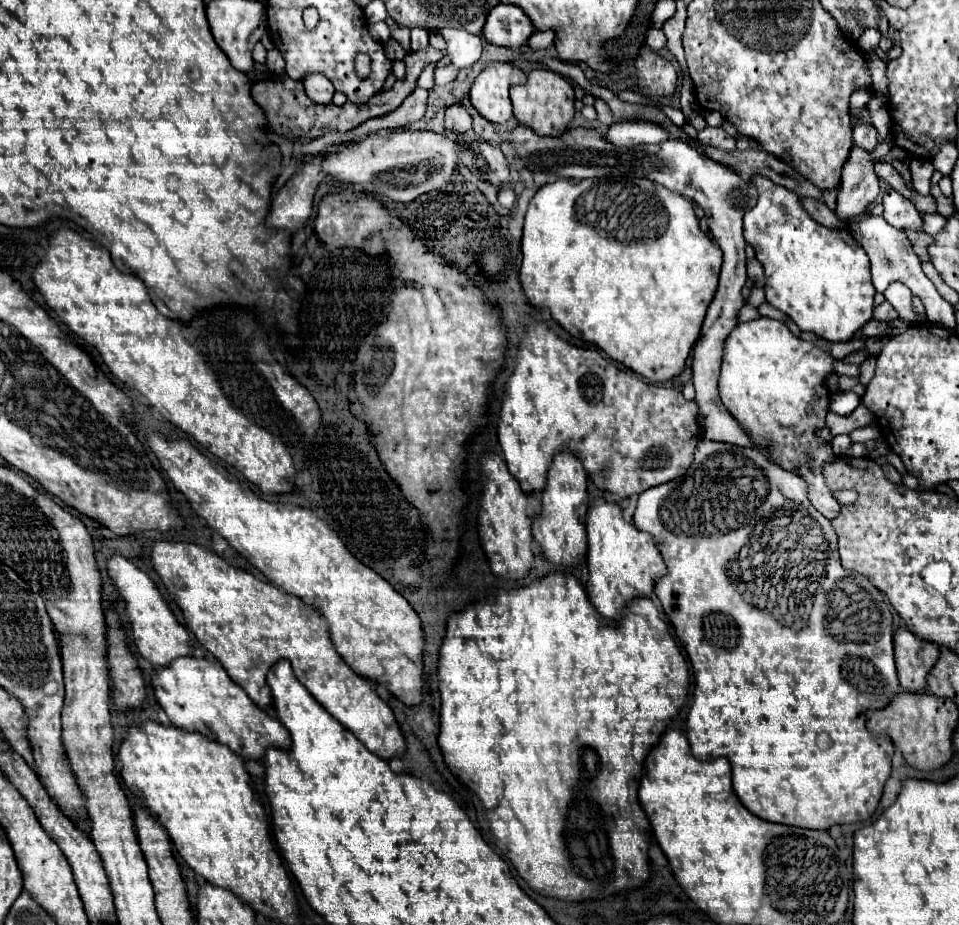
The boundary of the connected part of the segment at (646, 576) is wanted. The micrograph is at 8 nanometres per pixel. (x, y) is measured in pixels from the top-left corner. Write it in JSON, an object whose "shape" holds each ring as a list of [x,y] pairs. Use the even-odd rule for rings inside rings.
{"shape":[[[594,498],[588,504],[586,516],[586,534],[588,534],[588,582],[586,590],[592,604],[606,618],[622,612],[622,606],[634,598],[634,594],[650,596],[658,576],[666,574],[662,554],[654,542],[654,536],[636,528],[632,520],[626,520],[622,508],[616,502],[604,498]]]}

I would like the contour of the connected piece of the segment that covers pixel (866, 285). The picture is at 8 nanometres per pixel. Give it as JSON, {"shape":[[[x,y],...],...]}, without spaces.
{"shape":[[[754,174],[750,182],[758,190],[756,206],[744,214],[744,238],[754,248],[758,262],[766,274],[766,300],[774,308],[786,312],[794,324],[804,332],[814,332],[832,342],[850,340],[852,334],[872,318],[874,286],[870,280],[870,262],[866,252],[848,232],[832,232],[830,228],[814,222],[800,206],[798,194],[774,184],[770,178]]]}

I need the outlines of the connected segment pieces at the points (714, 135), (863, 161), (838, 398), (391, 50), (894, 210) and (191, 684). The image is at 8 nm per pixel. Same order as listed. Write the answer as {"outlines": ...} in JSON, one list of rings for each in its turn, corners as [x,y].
{"outlines":[[[[704,128],[702,132],[698,132],[698,142],[702,146],[714,146],[714,148],[726,150],[726,152],[736,150],[736,140],[732,136],[728,136],[722,128]]],[[[854,146],[842,168],[842,182],[836,200],[836,216],[842,220],[858,218],[878,196],[878,176],[874,172],[872,154]]],[[[840,392],[830,398],[830,410],[840,416],[850,416],[858,404],[860,404],[860,398],[856,400],[854,392]]],[[[390,38],[390,40],[386,42],[386,54],[388,54],[390,60],[402,60],[402,58],[406,56],[406,52],[402,50],[402,46],[400,46],[394,38]]],[[[890,190],[884,194],[884,218],[900,230],[918,230],[922,232],[924,220],[922,214],[916,210],[916,206],[904,198],[902,194]]],[[[198,656],[174,658],[168,666],[152,674],[154,694],[170,722],[184,730],[198,730],[216,742],[230,746],[242,758],[260,760],[266,746],[286,746],[290,734],[264,708],[256,706],[248,694],[230,680],[220,662]]]]}

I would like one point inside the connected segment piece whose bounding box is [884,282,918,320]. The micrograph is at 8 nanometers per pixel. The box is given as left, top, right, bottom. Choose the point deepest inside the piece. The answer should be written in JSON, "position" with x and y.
{"position":[897,294]}

